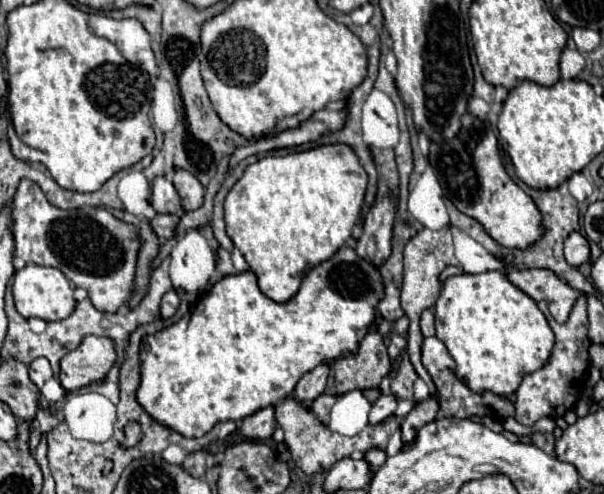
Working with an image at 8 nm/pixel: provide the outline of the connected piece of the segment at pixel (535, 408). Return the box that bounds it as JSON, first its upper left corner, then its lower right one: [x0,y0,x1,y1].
[516,297,588,425]

